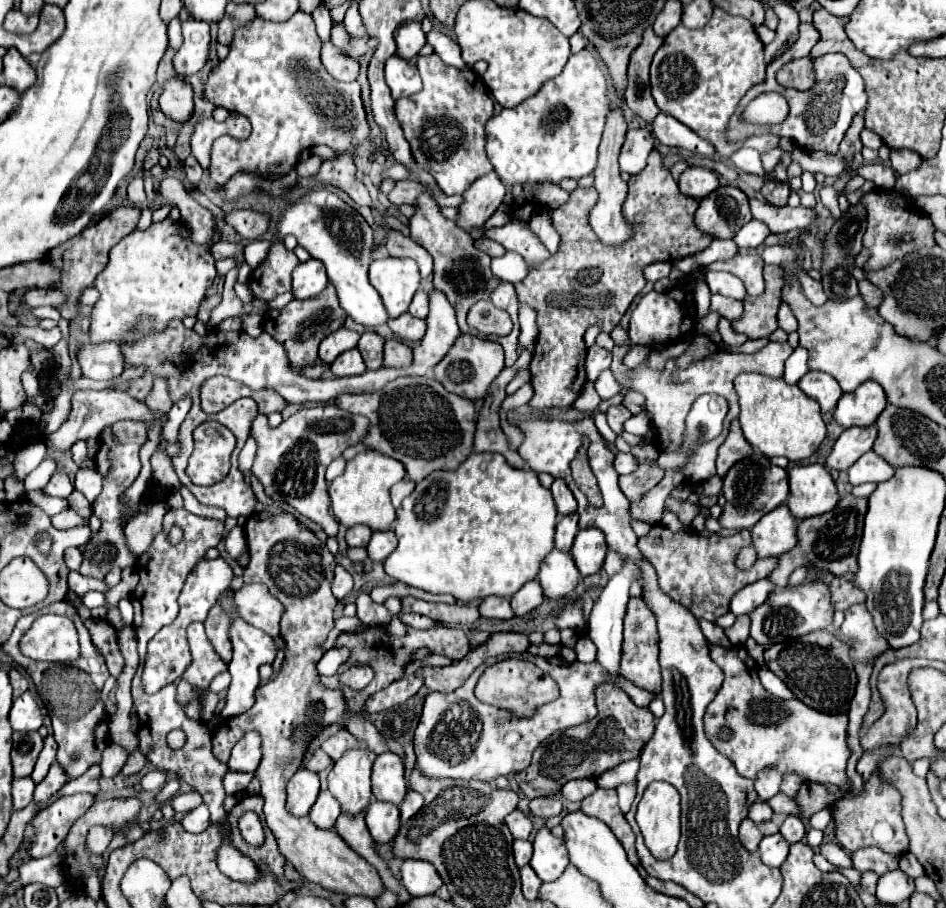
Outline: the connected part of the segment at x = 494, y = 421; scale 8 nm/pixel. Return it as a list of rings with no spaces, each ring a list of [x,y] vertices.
[[[523,348],[518,360],[510,368],[504,368],[500,376],[492,382],[490,394],[478,414],[478,430],[474,438],[474,452],[498,452],[514,468],[526,468],[526,462],[510,448],[510,442],[500,426],[500,406],[506,398],[506,386],[516,376],[520,368],[528,368],[532,355]]]

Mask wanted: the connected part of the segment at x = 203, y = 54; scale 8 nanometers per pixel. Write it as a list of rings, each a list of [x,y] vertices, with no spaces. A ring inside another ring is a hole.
[[[188,18],[182,22],[184,42],[174,54],[174,70],[178,76],[196,74],[208,60],[210,52],[210,26],[208,22]]]

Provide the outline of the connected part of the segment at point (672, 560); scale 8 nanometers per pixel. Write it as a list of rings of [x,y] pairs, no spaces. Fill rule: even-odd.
[[[654,524],[650,534],[638,540],[638,550],[654,566],[658,574],[660,590],[664,590],[664,594],[668,594],[674,602],[686,606],[694,616],[710,622],[728,612],[730,598],[740,588],[756,580],[768,578],[776,567],[778,558],[768,556],[768,558],[758,558],[752,568],[740,570],[736,566],[736,558],[744,546],[752,546],[750,530],[740,530],[732,536],[718,536],[718,534],[698,536],[696,532],[672,534],[662,524]]]

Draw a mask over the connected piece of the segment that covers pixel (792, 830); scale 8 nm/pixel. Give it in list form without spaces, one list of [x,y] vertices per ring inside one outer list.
[[[788,816],[788,818],[782,822],[782,826],[780,826],[780,834],[782,834],[790,844],[794,844],[794,842],[800,842],[800,840],[806,836],[806,828],[804,828],[804,824],[802,824],[802,820],[800,820],[798,816]]]

